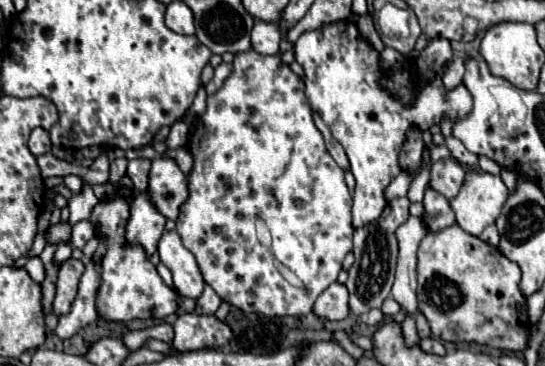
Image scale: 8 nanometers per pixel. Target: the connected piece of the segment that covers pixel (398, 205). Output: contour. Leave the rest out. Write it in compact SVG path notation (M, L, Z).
M396 197L388 203L388 215L382 215L380 219L354 229L354 265L348 271L346 287L350 291L350 311L354 315L368 313L374 307L380 307L382 301L390 295L392 283L394 283L394 269L396 269L396 257L398 257L398 241L394 231L408 219L408 205L410 201L406 197Z

